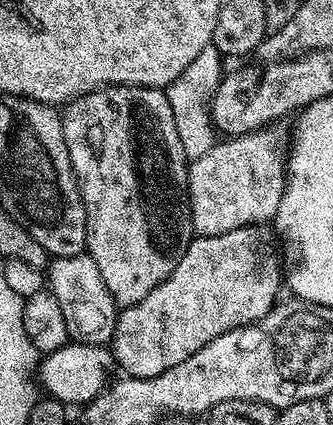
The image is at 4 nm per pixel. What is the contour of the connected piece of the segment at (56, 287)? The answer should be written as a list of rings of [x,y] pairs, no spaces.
[[[82,254],[50,259],[47,265],[47,288],[63,309],[63,319],[67,321],[67,334],[72,343],[105,346],[112,341],[119,306],[111,298],[111,290],[103,286],[103,274],[99,274],[95,258]]]

